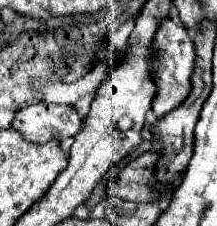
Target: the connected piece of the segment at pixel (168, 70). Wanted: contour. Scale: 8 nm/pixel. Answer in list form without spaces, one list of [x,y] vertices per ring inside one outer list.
[[[168,18],[160,30],[156,32],[156,42],[154,42],[154,80],[158,86],[156,98],[152,102],[152,110],[156,114],[156,118],[164,118],[164,114],[172,112],[176,106],[180,106],[184,102],[184,98],[188,98],[188,94],[192,92],[192,66],[194,66],[194,58],[196,58],[196,50],[194,50],[194,40],[188,34],[188,30],[182,26],[180,20],[176,18]]]

